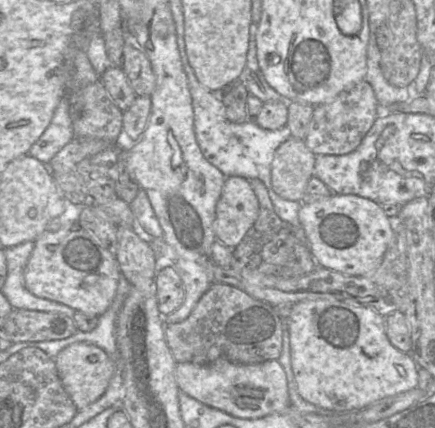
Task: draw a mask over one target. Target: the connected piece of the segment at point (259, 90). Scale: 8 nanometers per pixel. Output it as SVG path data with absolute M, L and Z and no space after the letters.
M251 23L249 28L249 46L244 68L239 76L240 81L245 85L249 94L259 98L263 103L268 101L284 100L264 78L257 60L256 31L255 24Z

